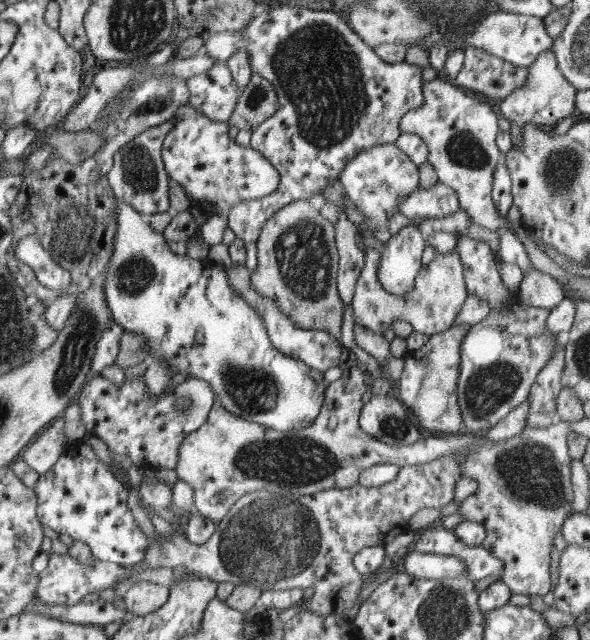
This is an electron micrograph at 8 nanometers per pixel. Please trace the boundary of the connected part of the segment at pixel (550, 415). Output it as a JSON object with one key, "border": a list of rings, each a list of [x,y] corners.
{"border":[[[552,334],[554,341],[557,341],[554,352],[550,357],[550,362],[542,366],[538,373],[537,381],[530,389],[530,418],[529,424],[525,428],[546,428],[557,421],[557,398],[563,388],[561,384],[562,370],[565,362],[565,336],[562,334]]]}

